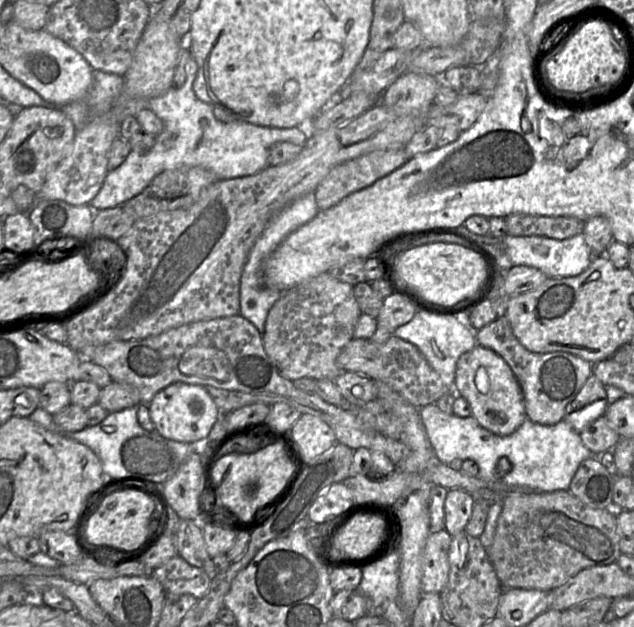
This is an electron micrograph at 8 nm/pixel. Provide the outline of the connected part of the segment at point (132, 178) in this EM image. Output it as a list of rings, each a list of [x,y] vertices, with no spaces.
[[[193,57],[186,64],[186,80],[182,87],[172,86],[164,94],[149,99],[149,108],[162,120],[163,130],[146,154],[134,150],[116,169],[109,171],[104,183],[90,202],[97,210],[123,205],[140,194],[158,174],[180,167],[198,166],[211,171],[218,180],[255,175],[269,165],[269,149],[277,142],[291,142],[304,146],[310,137],[309,125],[275,128],[244,121],[222,122],[214,115],[214,106],[197,98],[193,83],[198,65]]]

